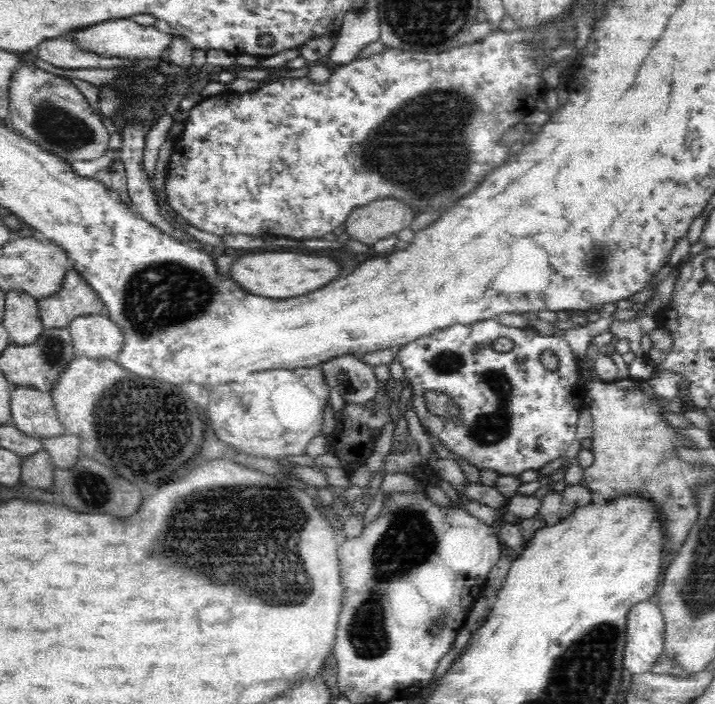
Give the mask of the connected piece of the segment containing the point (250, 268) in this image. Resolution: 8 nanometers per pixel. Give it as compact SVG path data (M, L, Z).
M267 251L248 254L236 260L230 268L230 279L250 295L290 299L326 286L339 278L340 271L340 265L328 256Z

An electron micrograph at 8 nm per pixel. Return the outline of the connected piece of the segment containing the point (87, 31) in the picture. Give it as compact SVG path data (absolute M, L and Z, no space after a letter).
M131 17L122 19L106 20L94 27L74 30L68 36L76 42L84 52L94 52L103 57L122 57L133 59L158 58L158 56L168 49L172 42L172 34L158 31L154 25L142 26Z

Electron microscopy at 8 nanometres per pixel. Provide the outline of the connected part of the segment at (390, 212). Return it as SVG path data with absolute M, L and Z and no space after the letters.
M386 197L356 207L345 220L345 232L350 238L371 246L385 236L410 227L416 216L410 204L396 197Z

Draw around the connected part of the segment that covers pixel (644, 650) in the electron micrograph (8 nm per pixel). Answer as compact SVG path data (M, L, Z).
M646 599L627 614L623 668L632 675L648 673L661 653L665 622L659 605Z

